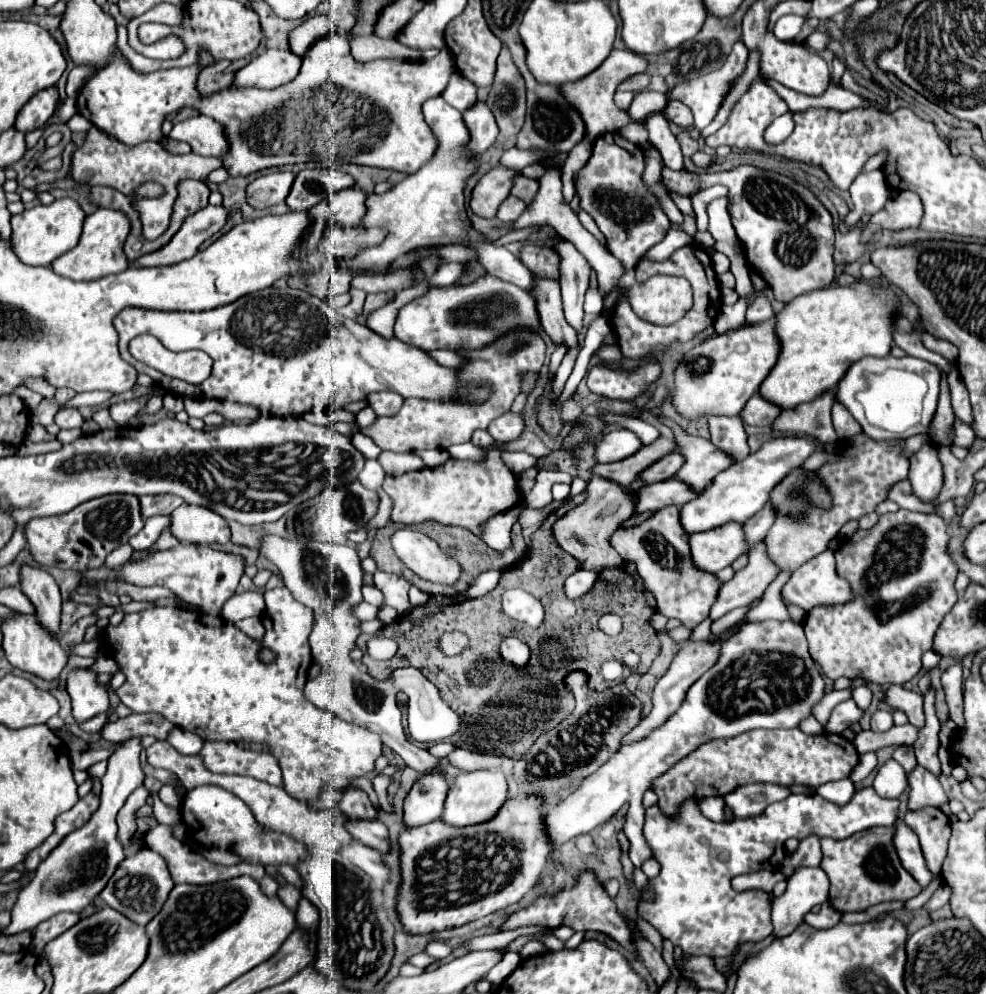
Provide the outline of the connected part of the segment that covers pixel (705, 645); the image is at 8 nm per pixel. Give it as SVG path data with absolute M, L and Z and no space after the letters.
M710 636L706 642L686 644L686 646L676 654L676 658L672 660L668 672L658 680L658 684L656 684L656 688L654 688L654 694L652 694L652 704L654 704L654 708L652 708L652 712L650 712L648 716L644 716L644 718L640 720L640 724L638 724L636 728L632 728L632 732L628 732L628 734L622 738L622 746L634 744L636 740L642 740L642 738L648 736L654 728L660 728L660 726L678 710L678 706L682 704L688 688L690 688L690 686L706 672L706 668L710 668L710 664L714 664L714 660L718 658L718 648L720 648L720 646L718 646L718 644L710 644L712 638L716 638L716 636Z

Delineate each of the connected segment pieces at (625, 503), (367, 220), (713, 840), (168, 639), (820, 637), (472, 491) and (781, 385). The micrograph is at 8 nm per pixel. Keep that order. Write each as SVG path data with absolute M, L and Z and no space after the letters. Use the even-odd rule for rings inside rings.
M590 478L588 486L586 486L586 502L578 504L570 512L566 512L552 526L554 540L566 542L566 544L558 544L558 546L562 550L566 550L568 554L572 554L580 562L582 570L600 572L598 566L620 566L622 558L618 556L618 552L614 552L614 548L610 548L608 538L610 538L610 532L614 532L614 528L618 528L622 522L626 522L632 516L632 508L634 508L632 496L644 484L646 482L636 480L630 486L620 486L620 484L614 484L604 478Z
M434 96L422 106L424 118L432 132L438 136L438 152L434 158L422 166L416 174L406 176L400 184L392 186L384 194L370 194L366 200L366 214L358 226L362 228L386 228L386 238L376 246L362 248L352 258L340 258L334 268L324 270L324 274L332 274L334 270L350 270L354 276L378 276L388 272L390 264L416 246L446 246L446 244L466 244L476 246L480 262L486 272L500 276L502 280L510 280L522 290L532 290L534 272L530 272L512 252L506 248L498 248L488 244L476 230L464 210L464 180L476 170L476 160L468 158L462 152L462 146L468 140L468 128L464 126L462 114L454 110L442 96Z
M874 788L858 790L844 808L816 794L800 794L770 804L758 816L720 824L702 816L694 800L686 800L672 818L652 806L646 810L644 840L662 870L646 886L656 890L656 900L644 902L638 896L638 916L690 956L730 956L738 946L760 942L772 934L768 894L762 890L736 892L730 884L734 876L758 872L770 868L770 864L774 870L780 868L786 858L784 842L788 838L802 840L808 834L846 838L874 826L892 826L896 818L898 800L880 798Z
M278 586L278 588L272 588L272 590L266 590L266 616L262 618L262 624L266 626L266 636L264 636L264 642L258 644L256 640L248 638L244 632L240 632L238 628L234 628L234 624L226 622L220 616L213 616L210 614L198 614L194 612L198 610L185 608L174 608L174 606L152 606L152 608L146 608L146 610L140 610L140 612L134 612L134 614L126 614L124 620L118 624L118 626L108 626L106 630L102 630L102 644L104 644L104 652L106 656L110 656L112 660L118 662L120 666L120 672L126 676L126 682L124 686L120 686L116 690L116 694L120 696L120 700L132 710L132 712L158 712L162 714L164 718L169 720L174 726L180 726L184 730L196 730L196 734L200 738L205 738L206 741L212 742L234 742L234 744L262 744L266 750L270 750L270 754L274 754L280 762L280 768L282 768L282 776L284 776L284 790L298 798L298 800L304 800L304 802L312 802L312 800L318 800L318 796L322 794L322 788L326 788L326 784L334 786L334 788L346 788L354 778L360 778L360 776L368 776L372 774L372 768L374 768L374 762L380 758L382 754L382 740L378 734L370 732L368 728L362 728L362 726L356 726L356 724L350 724L338 716L334 716L332 712L326 712L322 708L316 708L314 704L310 704L304 696L304 686L308 682L308 668L310 668L310 644L308 644L308 636L310 636L310 628L314 626L314 612L300 604L292 592L284 586ZM260 646L268 646L272 648L274 652L278 652L278 660L274 664L264 664L258 660L258 650Z
M910 510L884 514L874 528L858 530L850 540L840 544L836 550L836 572L850 584L852 600L846 604L812 608L804 622L810 654L828 678L836 680L846 676L878 684L904 684L920 672L922 654L932 648L938 624L958 600L954 590L958 568L950 560L946 544L948 528L938 514Z
M498 448L488 452L484 464L470 460L450 460L438 468L422 468L416 472L406 472L402 476L386 476L384 490L394 500L394 522L408 526L436 520L440 524L468 528L474 534L478 534L478 526L484 520L520 502L516 476L502 462Z
M858 282L856 286L830 286L822 292L810 292L788 302L776 312L776 336L780 342L780 354L776 366L770 370L760 386L760 396L774 402L774 406L788 410L804 402L812 402L838 384L846 368L864 356L886 356L892 348L892 322L894 312L900 310L898 298L884 286L872 286Z

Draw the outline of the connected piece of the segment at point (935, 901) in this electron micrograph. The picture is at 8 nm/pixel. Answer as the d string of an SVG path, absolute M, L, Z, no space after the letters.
M944 884L944 886L940 886L934 894L932 894L932 898L926 902L926 910L938 910L938 908L942 908L944 904L948 904L948 900L950 900L950 896L952 896L952 888L948 886L948 884Z

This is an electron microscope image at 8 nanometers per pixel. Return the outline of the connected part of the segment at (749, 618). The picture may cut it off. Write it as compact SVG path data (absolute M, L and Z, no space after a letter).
M780 574L776 576L776 580L770 584L770 588L764 592L762 604L758 604L758 608L752 608L740 622L736 622L734 626L742 626L742 622L750 624L750 622L760 622L766 618L776 618L776 620L790 620L786 606L780 600L780 590L782 584L788 580L790 574Z

